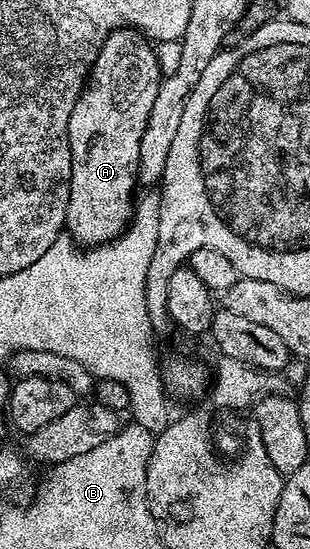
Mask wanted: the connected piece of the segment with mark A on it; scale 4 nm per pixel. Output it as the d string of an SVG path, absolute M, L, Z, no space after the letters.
M122 28L111 32L89 73L89 80L81 90L75 108L71 108L71 120L67 124L67 136L71 148L71 184L69 203L65 217L65 230L81 248L104 246L125 233L135 217L133 189L138 189L139 156L143 134L151 116L155 98L159 96L163 69L157 59L154 43L140 30Z

